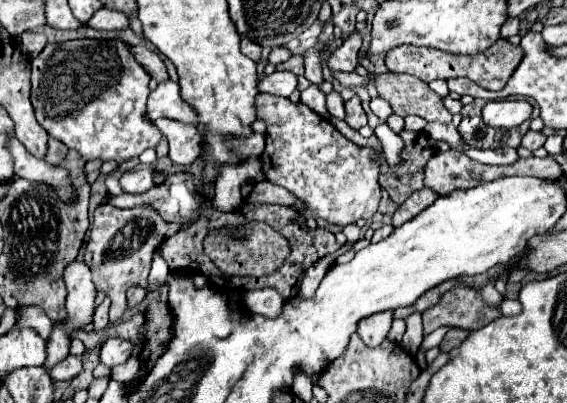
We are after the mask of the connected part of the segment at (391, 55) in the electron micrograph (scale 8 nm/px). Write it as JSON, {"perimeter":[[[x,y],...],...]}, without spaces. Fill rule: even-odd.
{"perimeter":[[[498,39],[494,47],[488,47],[488,51],[482,51],[480,55],[452,55],[444,51],[436,51],[434,47],[416,47],[416,45],[400,45],[386,53],[386,67],[394,73],[408,73],[418,77],[420,81],[434,81],[434,79],[452,79],[452,77],[468,77],[476,81],[480,87],[490,91],[500,91],[508,77],[514,73],[516,65],[522,59],[522,49],[516,45],[510,45],[506,39]]]}

